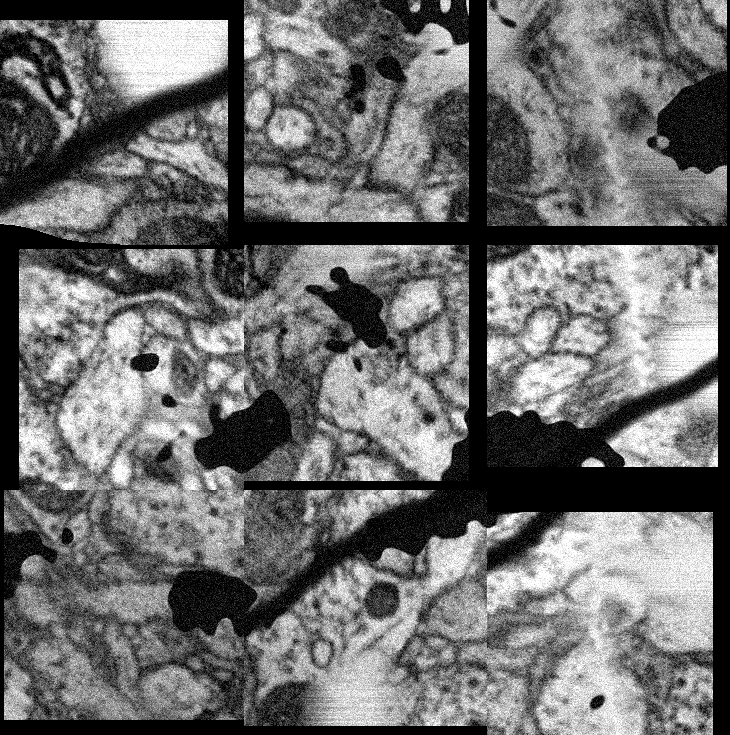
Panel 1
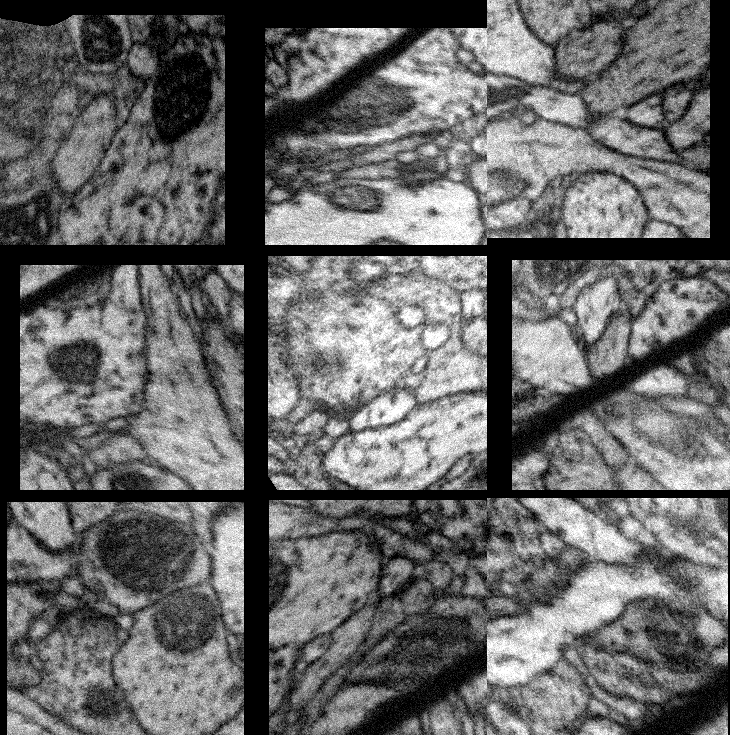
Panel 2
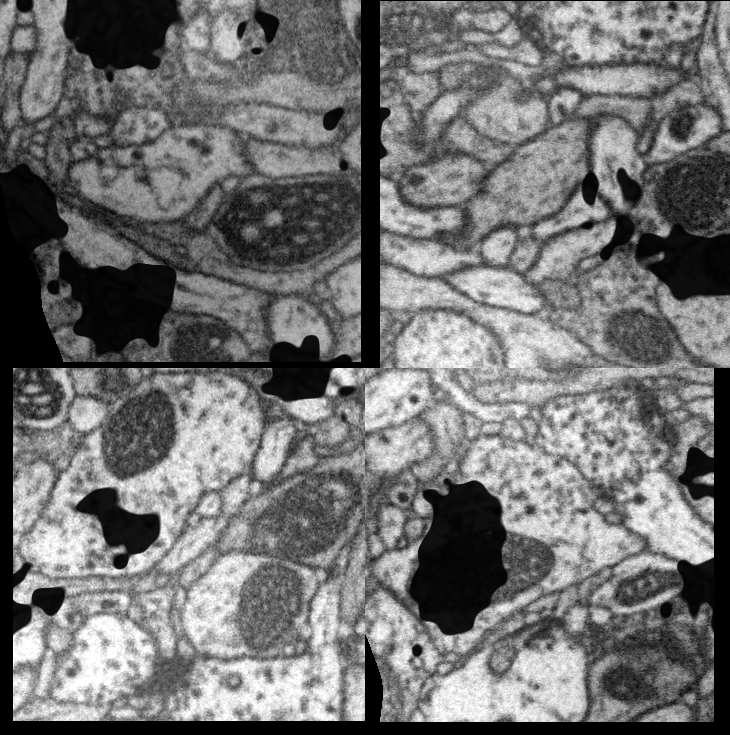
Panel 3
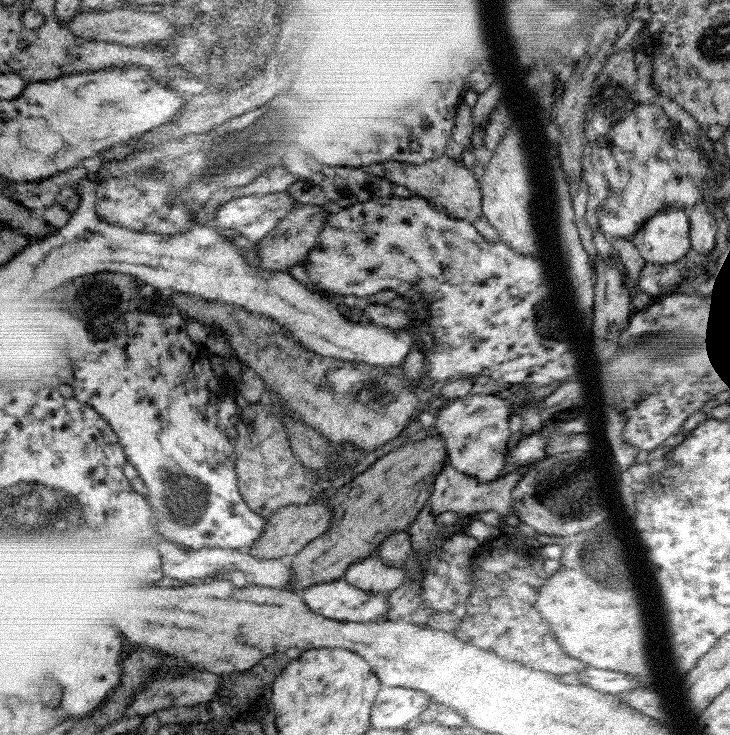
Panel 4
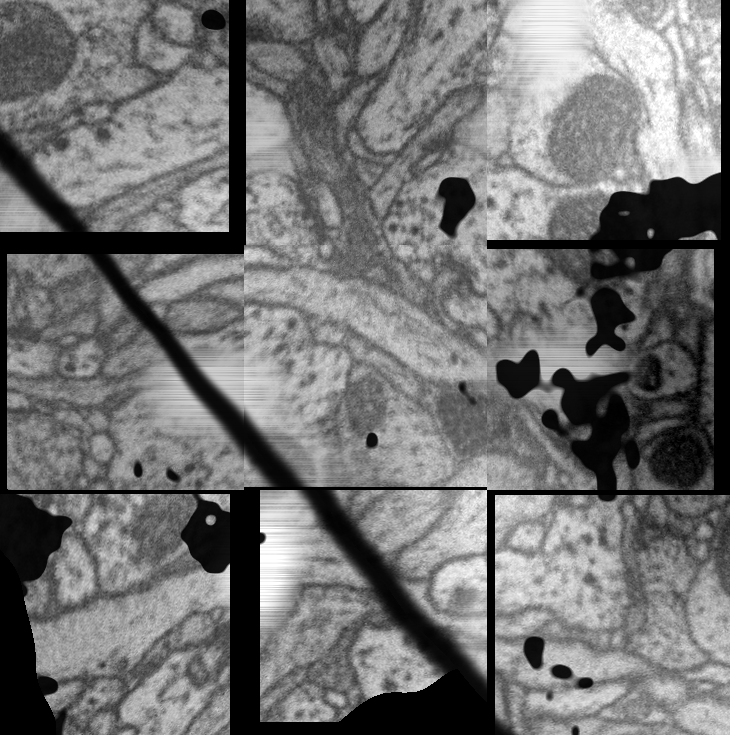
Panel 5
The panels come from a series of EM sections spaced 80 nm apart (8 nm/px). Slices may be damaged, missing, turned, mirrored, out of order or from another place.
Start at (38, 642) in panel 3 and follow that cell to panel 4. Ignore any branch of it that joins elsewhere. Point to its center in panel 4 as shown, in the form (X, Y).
(256, 214)

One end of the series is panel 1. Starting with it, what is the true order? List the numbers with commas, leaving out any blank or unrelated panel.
1, 5, 4, 2, 3

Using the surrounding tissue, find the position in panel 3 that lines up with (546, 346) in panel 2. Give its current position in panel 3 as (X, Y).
(287, 315)

